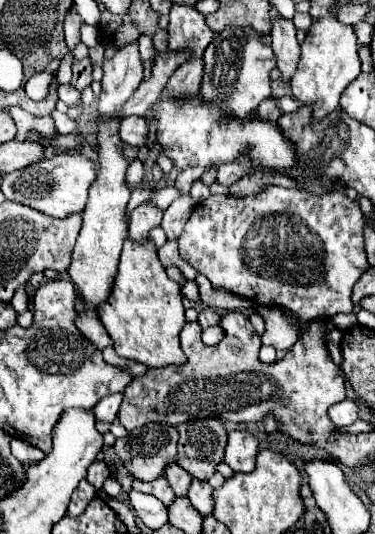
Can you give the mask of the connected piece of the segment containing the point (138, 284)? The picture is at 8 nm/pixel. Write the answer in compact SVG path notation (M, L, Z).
M125 238L111 294L99 304L97 312L119 356L143 362L149 368L185 362L185 354L179 346L179 332L185 326L181 290L179 284L167 276L151 238L145 242Z

